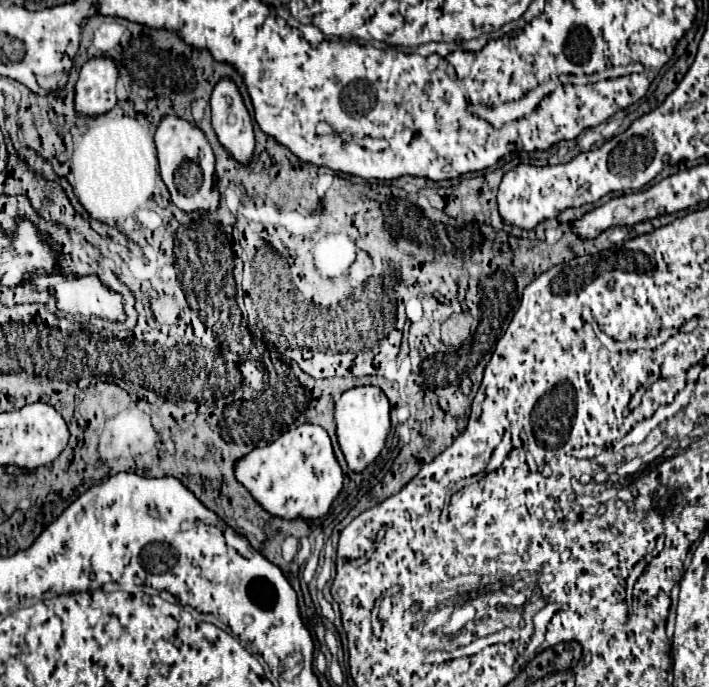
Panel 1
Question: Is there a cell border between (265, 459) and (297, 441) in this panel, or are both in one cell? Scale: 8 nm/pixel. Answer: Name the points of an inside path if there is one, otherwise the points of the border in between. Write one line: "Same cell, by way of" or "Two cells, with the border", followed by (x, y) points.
Same cell, by way of (285, 460)

